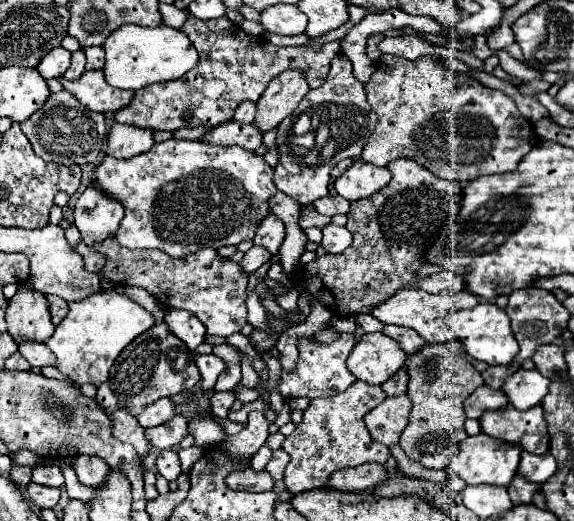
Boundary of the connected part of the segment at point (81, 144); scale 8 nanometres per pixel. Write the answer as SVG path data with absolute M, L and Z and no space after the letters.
M68 91L52 93L48 101L36 113L30 115L30 119L20 123L20 127L22 127L22 133L28 137L28 141L32 143L32 149L38 157L60 165L96 163L102 151L104 135L106 135L104 115L84 109L84 105L76 103L76 99L68 95Z

